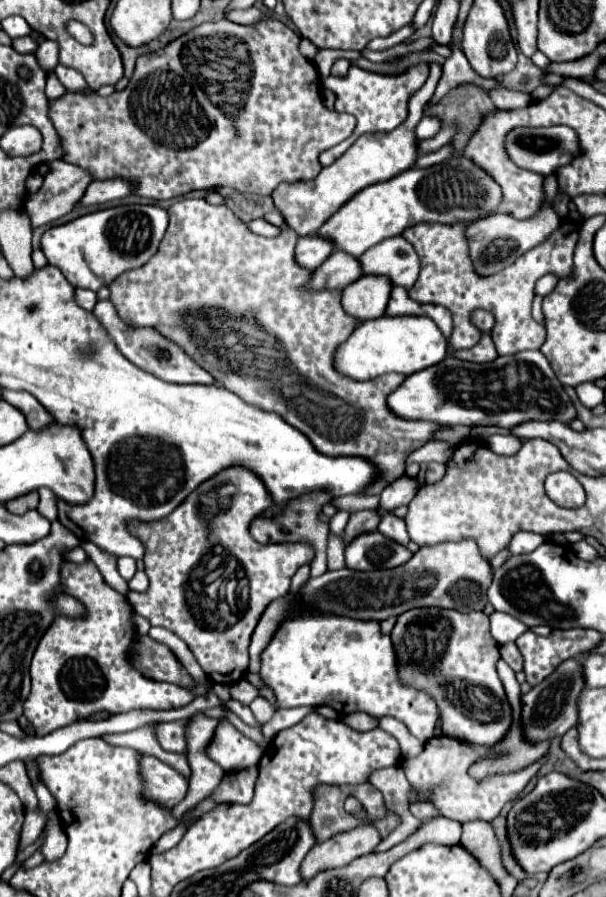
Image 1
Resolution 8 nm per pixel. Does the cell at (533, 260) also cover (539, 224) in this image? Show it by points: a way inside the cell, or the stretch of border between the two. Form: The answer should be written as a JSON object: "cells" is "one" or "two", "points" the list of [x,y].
{"cells":"two","points":[[481,275],[490,276],[507,270],[511,264],[515,263],[515,260],[518,260],[525,252],[540,244],[544,239],[547,239],[560,227]]}

